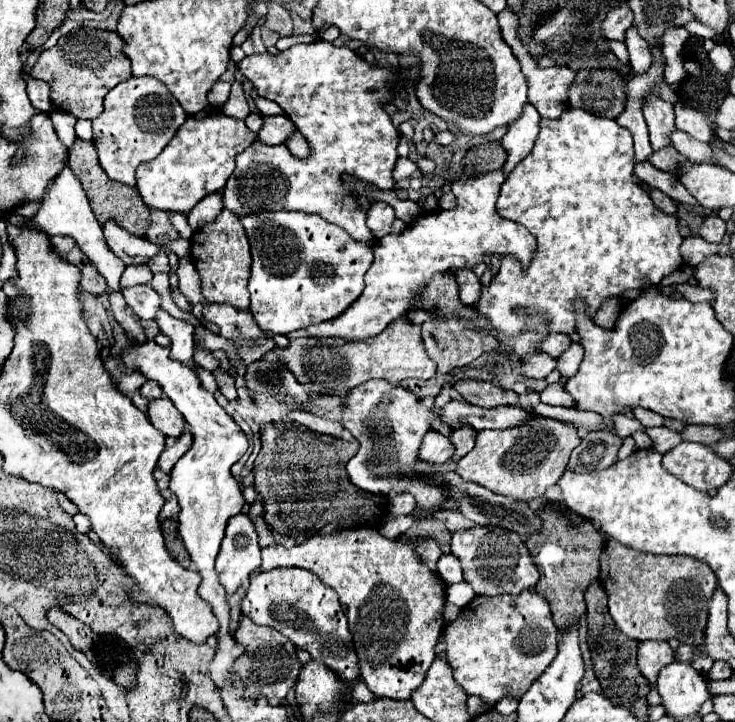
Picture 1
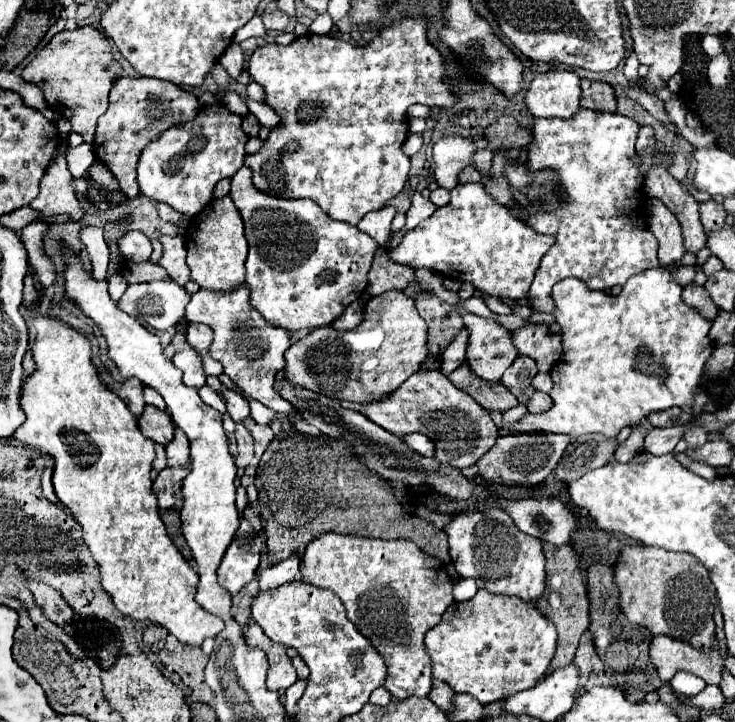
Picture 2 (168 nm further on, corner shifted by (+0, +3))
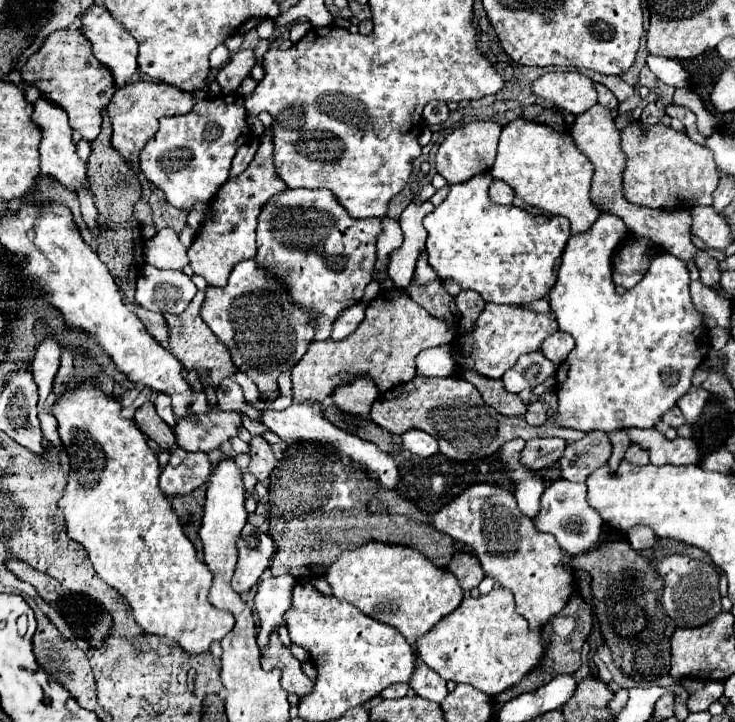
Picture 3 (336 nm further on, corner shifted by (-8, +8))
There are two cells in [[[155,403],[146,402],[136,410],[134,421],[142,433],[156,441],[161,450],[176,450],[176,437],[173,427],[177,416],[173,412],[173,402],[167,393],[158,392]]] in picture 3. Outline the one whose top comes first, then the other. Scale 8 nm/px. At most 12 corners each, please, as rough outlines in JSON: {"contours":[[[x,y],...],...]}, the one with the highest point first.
{"contours":[[[158,392],[154,403],[161,419],[176,426],[177,416],[167,393]],[[144,403],[133,419],[161,450],[177,449],[174,430],[154,403]]]}

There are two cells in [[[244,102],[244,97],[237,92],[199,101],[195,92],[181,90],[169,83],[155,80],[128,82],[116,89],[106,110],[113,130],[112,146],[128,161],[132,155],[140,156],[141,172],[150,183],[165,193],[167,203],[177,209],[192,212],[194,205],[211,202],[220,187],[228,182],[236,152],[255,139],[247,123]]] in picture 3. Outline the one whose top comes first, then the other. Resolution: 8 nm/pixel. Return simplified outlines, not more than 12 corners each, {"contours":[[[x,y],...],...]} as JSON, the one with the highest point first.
{"contours":[[[155,80],[116,89],[106,110],[112,146],[128,161],[185,115],[195,92]],[[237,92],[160,118],[139,155],[167,203],[192,212],[255,139]]]}

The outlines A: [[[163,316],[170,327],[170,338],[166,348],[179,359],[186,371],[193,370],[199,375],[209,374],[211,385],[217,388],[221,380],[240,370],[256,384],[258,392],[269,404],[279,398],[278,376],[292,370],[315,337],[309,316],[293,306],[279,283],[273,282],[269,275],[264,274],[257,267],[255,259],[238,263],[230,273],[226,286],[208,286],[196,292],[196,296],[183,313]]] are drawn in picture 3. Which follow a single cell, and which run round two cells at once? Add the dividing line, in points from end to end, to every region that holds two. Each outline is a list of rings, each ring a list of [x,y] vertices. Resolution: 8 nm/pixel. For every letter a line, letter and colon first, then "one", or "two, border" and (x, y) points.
A: two, border (203, 290), (204, 296), (199, 308), (199, 315), (224, 345), (233, 365), (237, 369)

